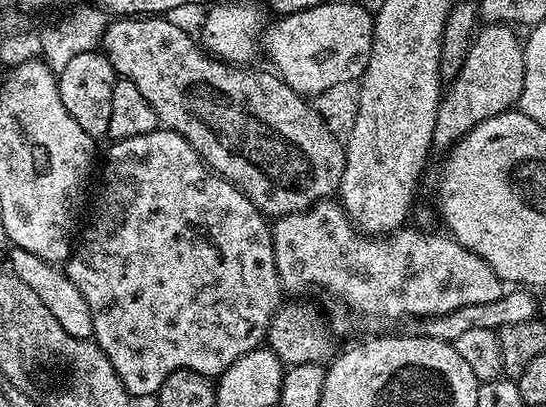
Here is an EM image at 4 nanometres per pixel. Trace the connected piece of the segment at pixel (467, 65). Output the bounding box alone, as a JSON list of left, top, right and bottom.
[434,23,524,149]

